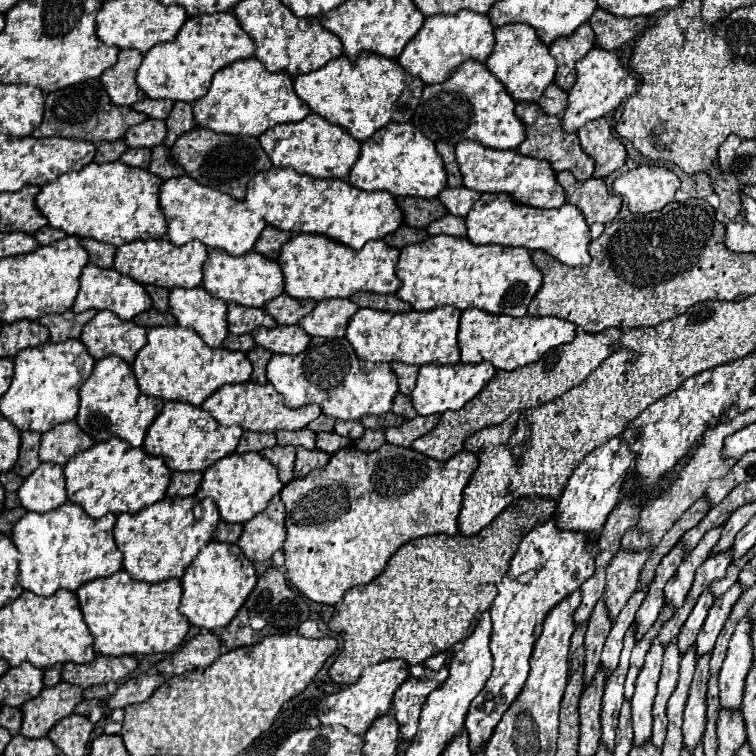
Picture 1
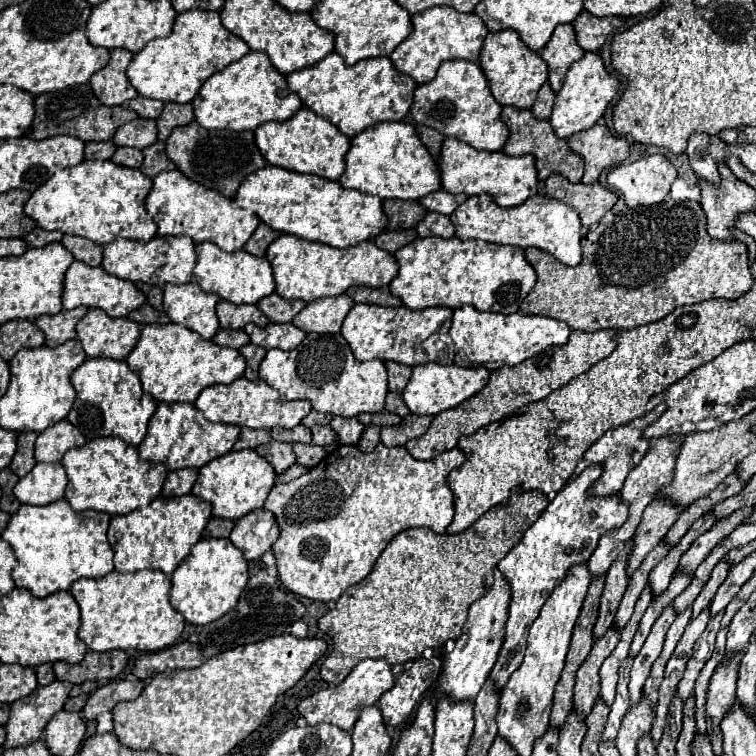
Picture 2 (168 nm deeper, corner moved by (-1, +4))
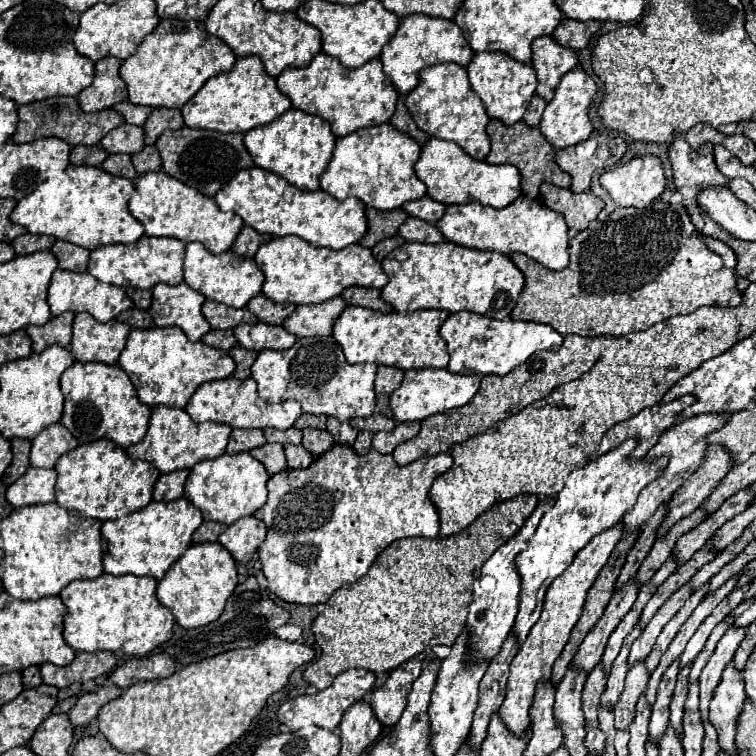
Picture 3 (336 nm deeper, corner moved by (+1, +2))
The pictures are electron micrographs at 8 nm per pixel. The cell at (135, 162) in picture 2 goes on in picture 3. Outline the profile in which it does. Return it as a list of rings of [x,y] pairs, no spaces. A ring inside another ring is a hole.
[[[110,154],[102,162],[102,168],[110,174],[116,174],[116,176],[124,176],[124,178],[130,178],[130,180],[136,178],[136,170],[134,170],[128,154]]]

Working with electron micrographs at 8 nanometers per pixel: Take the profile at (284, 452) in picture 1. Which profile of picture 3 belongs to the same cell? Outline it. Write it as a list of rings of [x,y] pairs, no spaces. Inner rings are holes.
[[[264,444],[260,448],[254,448],[250,454],[266,466],[270,476],[274,476],[276,472],[284,472],[288,468],[284,448],[280,444]]]

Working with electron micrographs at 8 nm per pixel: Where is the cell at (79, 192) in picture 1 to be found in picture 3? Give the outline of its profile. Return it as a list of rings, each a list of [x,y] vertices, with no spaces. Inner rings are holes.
[[[70,164],[62,172],[46,170],[46,182],[32,194],[24,196],[10,218],[30,234],[48,234],[88,250],[104,244],[134,244],[144,236],[144,226],[140,226],[140,222],[128,212],[128,200],[132,194],[134,182],[128,178],[108,174],[98,166]]]

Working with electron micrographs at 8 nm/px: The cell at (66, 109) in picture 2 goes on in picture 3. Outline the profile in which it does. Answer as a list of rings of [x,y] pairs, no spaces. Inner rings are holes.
[[[56,96],[56,98],[18,106],[18,118],[20,118],[20,122],[18,122],[18,130],[14,134],[16,144],[34,142],[34,140],[46,138],[46,136],[56,136],[56,138],[66,140],[70,146],[78,146],[78,144],[92,146],[92,144],[98,144],[112,128],[116,128],[124,122],[124,118],[120,118],[120,114],[112,108],[100,110],[94,114],[84,112],[78,106],[78,98],[74,98],[74,96]]]

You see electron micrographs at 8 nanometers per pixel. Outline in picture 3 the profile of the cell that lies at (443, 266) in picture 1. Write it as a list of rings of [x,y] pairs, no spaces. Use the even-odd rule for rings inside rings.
[[[406,242],[382,260],[382,268],[390,278],[390,282],[382,288],[382,296],[396,312],[422,308],[438,308],[446,312],[468,310],[488,318],[506,320],[524,290],[524,274],[508,256],[472,250],[454,242]]]

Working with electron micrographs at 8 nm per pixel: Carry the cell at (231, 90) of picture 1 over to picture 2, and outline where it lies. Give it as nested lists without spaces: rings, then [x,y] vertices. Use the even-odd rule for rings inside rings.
[[[248,52],[238,62],[226,66],[222,72],[210,76],[196,98],[192,100],[194,118],[198,124],[210,130],[256,130],[264,122],[282,122],[294,116],[302,102],[288,90],[288,84],[280,72],[274,70],[266,52]]]

